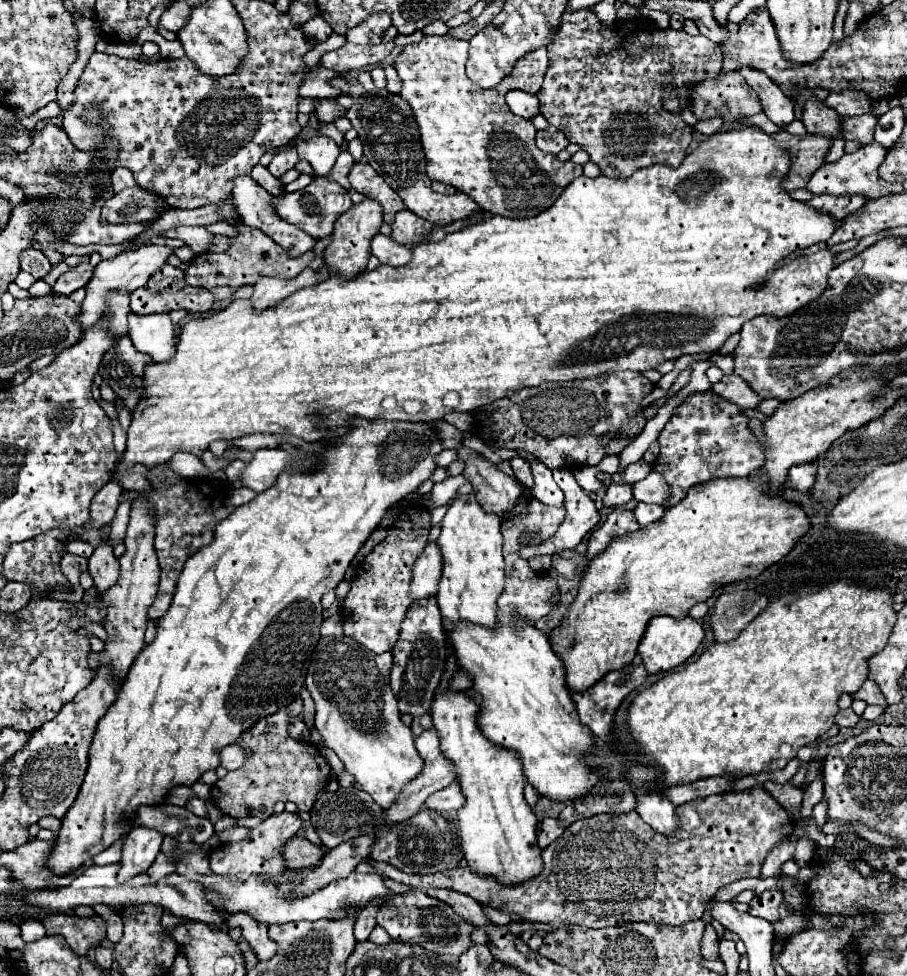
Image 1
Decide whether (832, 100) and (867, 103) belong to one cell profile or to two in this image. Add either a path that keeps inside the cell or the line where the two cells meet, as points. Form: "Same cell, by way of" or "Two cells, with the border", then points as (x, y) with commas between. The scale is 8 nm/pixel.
Same cell, by way of (845, 101)

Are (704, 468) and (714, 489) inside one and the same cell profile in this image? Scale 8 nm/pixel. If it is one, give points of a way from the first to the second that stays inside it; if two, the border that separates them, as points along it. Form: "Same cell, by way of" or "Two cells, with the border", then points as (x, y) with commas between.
Two cells, with the border (667, 506), (678, 504), (685, 498), (689, 488), (697, 484), (717, 478), (735, 479), (752, 476)

